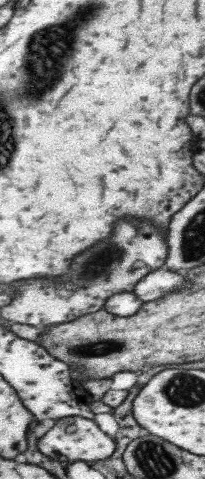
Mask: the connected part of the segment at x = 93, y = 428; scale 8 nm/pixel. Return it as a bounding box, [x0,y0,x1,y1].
[37,417,114,461]

